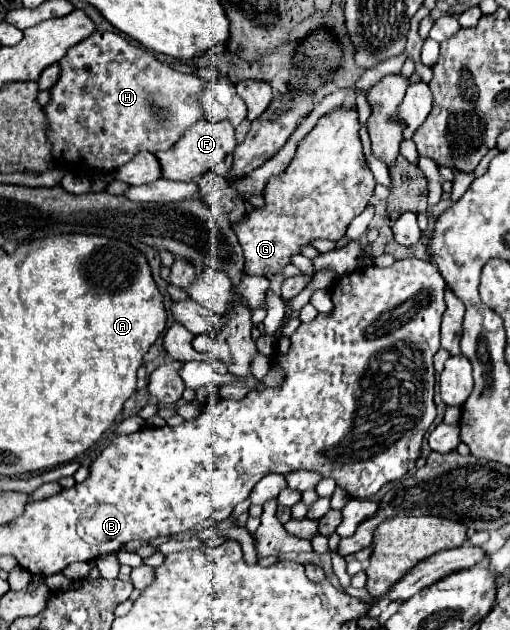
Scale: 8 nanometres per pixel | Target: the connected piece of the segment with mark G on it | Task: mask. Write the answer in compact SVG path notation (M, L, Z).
M339 106L319 118L317 126L299 142L297 152L279 178L271 178L265 188L265 208L255 208L241 224L233 224L245 250L247 274L275 274L291 262L299 246L313 238L339 240L349 222L359 216L375 188L375 178L363 168L363 148L359 138L357 108Z

